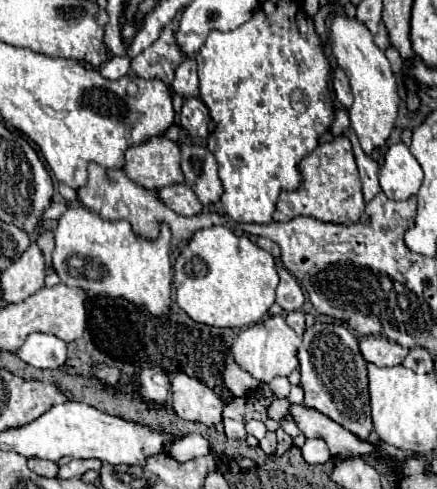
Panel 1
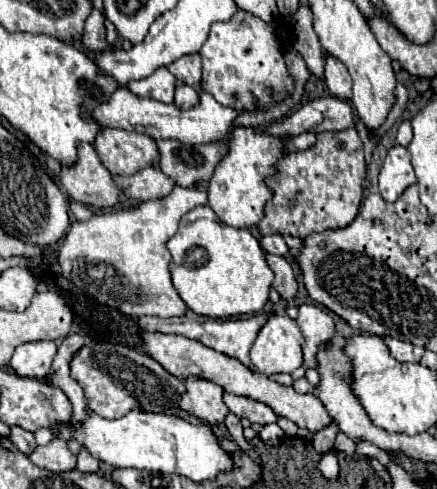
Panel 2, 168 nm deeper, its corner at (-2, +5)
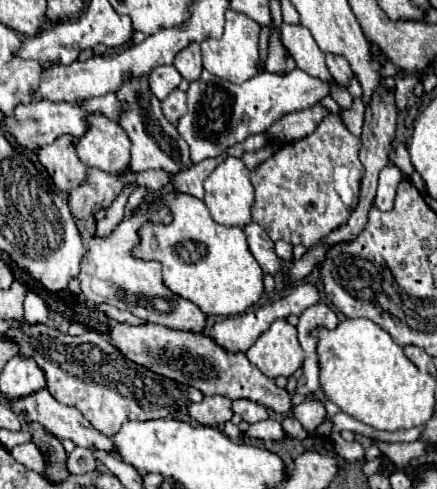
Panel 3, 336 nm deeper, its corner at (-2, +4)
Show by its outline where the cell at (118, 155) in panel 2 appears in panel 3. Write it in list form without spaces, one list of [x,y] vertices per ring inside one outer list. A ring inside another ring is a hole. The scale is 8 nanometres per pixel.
[[[103,115],[91,117],[91,129],[79,139],[77,149],[79,159],[89,167],[97,167],[107,173],[129,169],[131,139],[119,123],[113,123]]]

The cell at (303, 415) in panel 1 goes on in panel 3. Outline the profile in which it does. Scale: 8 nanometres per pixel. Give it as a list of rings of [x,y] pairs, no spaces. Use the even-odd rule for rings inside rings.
[[[113,323],[109,333],[113,345],[131,361],[163,375],[173,381],[179,381],[183,385],[191,385],[199,389],[203,395],[225,395],[227,399],[249,399],[255,403],[265,405],[267,409],[273,409],[275,413],[291,413],[293,411],[293,399],[287,393],[287,389],[281,389],[275,385],[275,381],[267,375],[263,375],[251,361],[247,361],[245,353],[227,353],[219,345],[215,345],[213,339],[205,337],[203,333],[189,333],[189,331],[175,331],[163,325],[123,325]]]

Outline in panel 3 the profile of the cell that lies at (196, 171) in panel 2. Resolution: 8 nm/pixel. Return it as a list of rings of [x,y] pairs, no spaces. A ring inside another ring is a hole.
[[[147,77],[143,81],[127,81],[123,89],[119,89],[117,97],[125,101],[129,107],[121,113],[119,125],[127,131],[131,139],[131,171],[145,171],[145,169],[163,169],[169,175],[175,175],[179,171],[187,171],[193,167],[189,157],[189,145],[179,137],[175,125],[169,123],[161,113],[159,99],[149,91]]]

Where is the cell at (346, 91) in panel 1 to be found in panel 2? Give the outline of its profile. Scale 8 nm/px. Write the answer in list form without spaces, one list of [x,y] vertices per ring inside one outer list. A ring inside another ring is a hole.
[[[327,56],[325,64],[325,82],[329,86],[329,92],[337,98],[351,98],[351,76],[343,62],[339,62],[333,56]]]

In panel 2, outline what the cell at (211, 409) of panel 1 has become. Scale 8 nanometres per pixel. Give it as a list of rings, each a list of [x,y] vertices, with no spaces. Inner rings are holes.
[[[191,376],[185,380],[185,388],[187,392],[179,402],[179,406],[185,412],[209,424],[217,424],[225,420],[225,416],[229,414],[229,408],[223,402],[223,388],[219,384]]]

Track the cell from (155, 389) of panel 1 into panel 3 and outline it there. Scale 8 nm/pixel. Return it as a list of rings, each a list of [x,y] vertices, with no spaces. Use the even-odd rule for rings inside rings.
[[[21,325],[19,329],[11,329],[11,337],[15,337],[15,341],[19,341],[19,351],[21,355],[29,355],[35,357],[35,361],[39,361],[39,367],[45,371],[47,377],[47,389],[49,393],[65,405],[73,405],[75,409],[79,409],[83,413],[83,417],[103,435],[111,437],[119,431],[119,427],[123,425],[123,421],[127,419],[137,419],[137,421],[147,421],[147,419],[161,419],[161,417],[171,417],[175,415],[179,409],[185,409],[189,403],[193,401],[201,401],[201,393],[195,391],[193,387],[187,387],[183,383],[177,383],[173,379],[161,377],[157,373],[153,373],[147,367],[141,367],[137,363],[133,363],[131,359],[127,359],[113,343],[111,339],[107,339],[101,333],[95,331],[87,331],[81,337],[71,337],[71,335],[63,335],[59,333],[55,327],[51,325]]]

